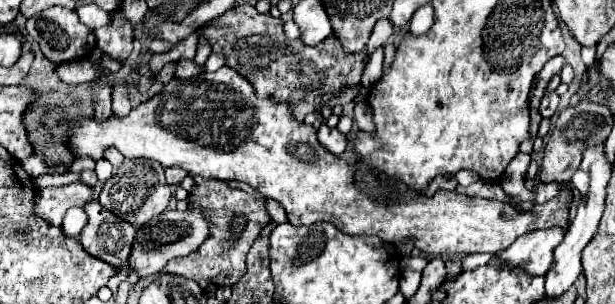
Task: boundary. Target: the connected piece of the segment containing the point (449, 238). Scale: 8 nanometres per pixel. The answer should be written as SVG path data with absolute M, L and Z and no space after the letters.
M227 66L219 68L213 74L205 72L199 78L187 78L187 82L183 82L183 78L173 78L167 84L163 84L163 90L159 94L155 94L147 102L141 102L123 118L115 114L111 114L107 120L99 120L93 116L65 118L63 114L65 110L61 106L47 106L43 112L41 128L55 138L55 142L51 142L47 150L57 148L57 144L63 142L61 138L67 138L67 148L73 158L89 156L93 160L99 160L103 158L107 148L117 148L125 158L157 160L163 168L177 166L193 176L217 178L217 180L239 180L259 190L265 198L273 198L279 204L283 204L289 222L295 226L331 222L345 234L375 234L383 242L389 242L395 246L413 244L421 252L431 256L441 256L441 258L457 258L457 256L471 253L497 254L509 248L519 236L527 232L543 230L551 226L567 228L571 220L575 218L575 210L581 198L581 194L571 186L571 182L559 182L557 184L559 194L555 198L527 212L499 200L473 198L473 196L463 196L447 190L437 190L431 198L427 198L425 194L415 194L403 188L395 204L375 202L365 192L359 192L353 186L353 174L357 168L355 164L347 164L345 160L329 154L317 142L317 134L311 126L293 120L287 104L259 100L253 92L253 86Z

